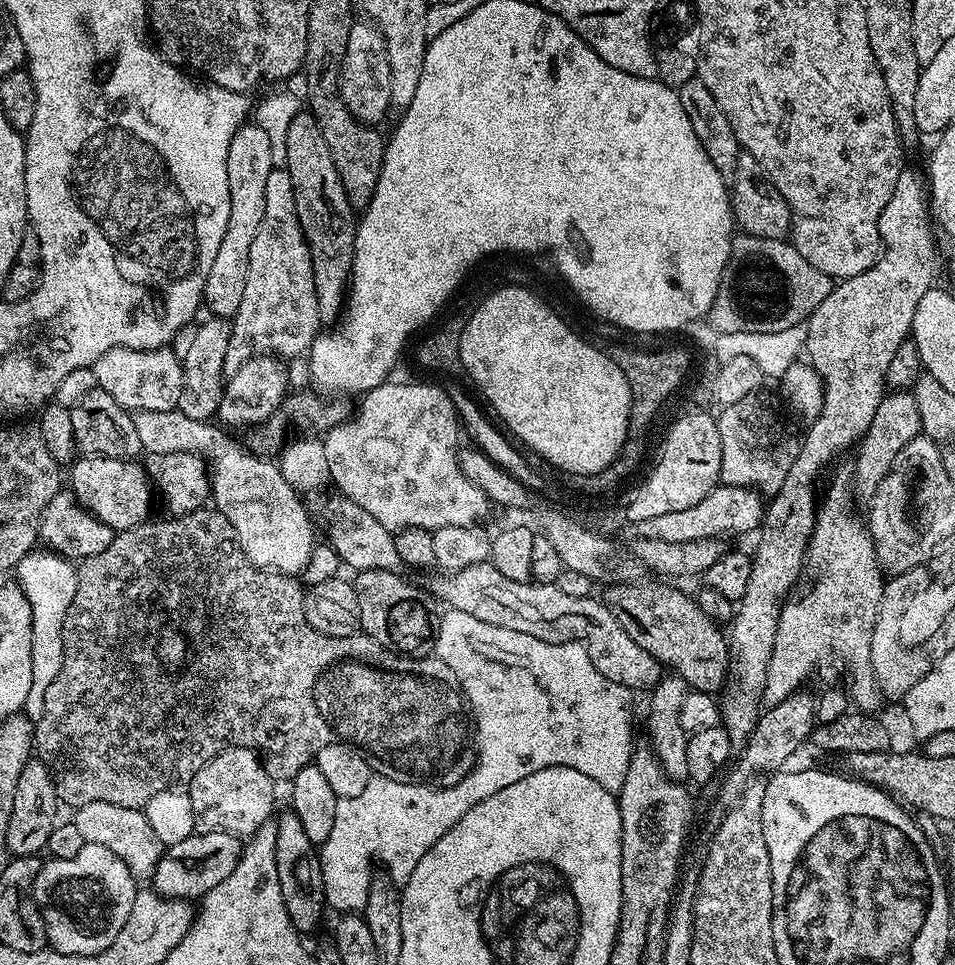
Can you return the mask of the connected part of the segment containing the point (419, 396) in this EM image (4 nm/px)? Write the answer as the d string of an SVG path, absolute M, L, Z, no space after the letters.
M382 383L363 393L360 409L323 433L328 478L334 488L336 484L335 491L358 502L362 510L378 518L378 522L393 534L403 532L405 528L435 530L446 526L470 528L479 525L490 509L490 501L466 474L462 474L459 454L462 425L455 407L449 406L448 400L434 386L419 388L416 384L392 383Z

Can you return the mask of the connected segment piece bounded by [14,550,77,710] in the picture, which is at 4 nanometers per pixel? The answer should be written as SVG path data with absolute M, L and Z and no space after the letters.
M33 550L20 559L14 569L15 579L20 589L26 594L32 610L32 665L34 666L34 682L32 696L26 698L24 708L39 710L46 702L46 690L54 678L58 678L58 670L62 670L64 647L62 646L62 626L66 622L66 614L70 610L70 602L74 602L76 589L77 565L65 556L57 555L51 550Z

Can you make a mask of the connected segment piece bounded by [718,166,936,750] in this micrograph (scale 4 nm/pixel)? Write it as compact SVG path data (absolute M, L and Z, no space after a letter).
M905 166L900 169L898 182L894 182L894 194L890 194L890 202L886 202L886 210L882 210L882 218L878 218L878 230L880 231L880 242L882 245L879 262L876 263L869 272L863 272L857 276L849 276L846 282L837 283L835 287L833 287L832 292L826 294L824 301L812 311L812 315L809 316L806 321L806 327L808 329L806 356L811 363L812 369L819 374L821 380L824 382L824 401L822 402L822 410L820 413L818 413L815 420L807 425L808 433L805 434L804 441L802 439L799 441L796 461L794 462L794 466L790 466L790 474L786 474L786 482L782 482L782 486L771 497L770 503L767 505L764 514L764 523L758 532L760 541L757 542L756 552L754 551L754 555L752 556L750 582L746 585L746 594L742 594L742 598L738 602L738 611L730 621L732 636L730 632L730 639L728 640L728 678L724 682L722 695L719 697L718 703L720 706L720 722L730 738L733 749L739 750L746 746L746 742L750 738L750 734L754 730L757 720L760 718L762 711L761 704L764 698L764 687L766 686L766 670L770 666L770 654L774 650L774 634L778 634L778 618L780 617L781 610L784 608L784 601L789 599L790 593L793 591L791 588L795 586L796 579L799 578L800 572L802 576L802 573L806 568L808 539L812 537L812 531L816 525L816 510L818 507L816 479L823 474L824 467L826 467L827 464L843 450L843 448L849 447L848 449L851 449L853 445L864 437L866 430L870 430L870 421L874 418L874 413L878 410L878 402L882 402L882 398L886 395L886 370L889 369L890 362L893 360L894 354L897 353L898 346L900 346L904 340L909 339L911 323L914 317L914 308L918 306L918 302L921 301L922 296L934 287L932 275L936 272L936 244L932 238L932 228L934 232L934 220L930 215L930 193L926 187L925 177L921 175L921 173L919 176L911 166Z

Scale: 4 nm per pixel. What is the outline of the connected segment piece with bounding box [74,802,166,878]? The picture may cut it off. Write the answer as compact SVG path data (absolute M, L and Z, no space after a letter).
M90 802L75 809L74 822L82 834L84 843L106 846L106 850L118 854L118 858L126 862L130 874L137 878L151 877L166 847L158 838L158 834L154 834L143 811L138 808L114 806L110 802Z

